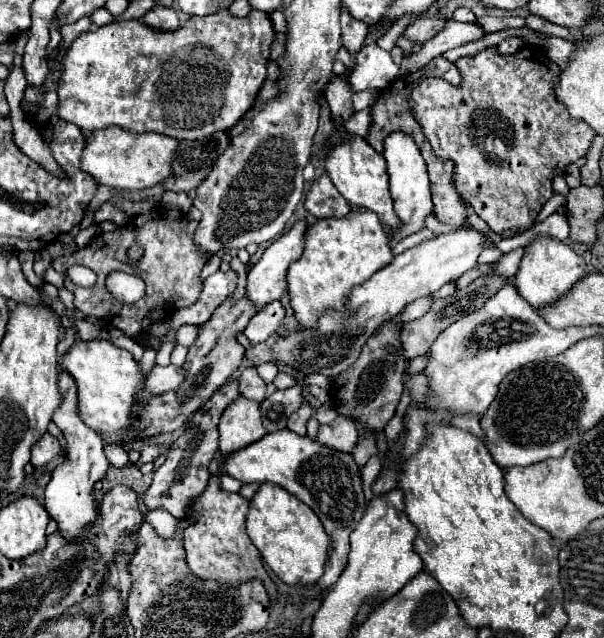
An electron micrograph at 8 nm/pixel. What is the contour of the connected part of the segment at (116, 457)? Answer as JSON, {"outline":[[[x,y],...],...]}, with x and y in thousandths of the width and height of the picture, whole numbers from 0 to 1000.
{"outline":[[[175,696],[172,699],[172,712],[175,712],[179,724],[189,727],[189,730],[195,730],[195,734],[202,734],[202,730],[212,727],[212,712],[209,712],[209,705],[199,696]]]}

